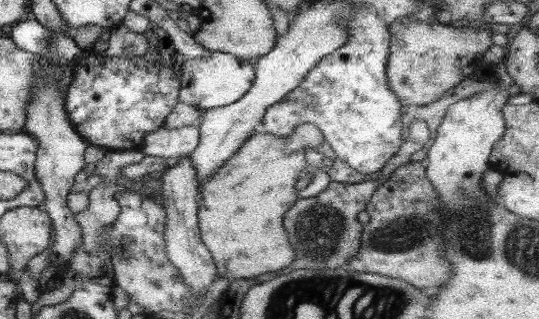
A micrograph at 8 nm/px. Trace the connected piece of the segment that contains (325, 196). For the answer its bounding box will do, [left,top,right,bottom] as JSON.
[278,120,430,274]

